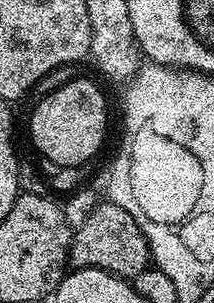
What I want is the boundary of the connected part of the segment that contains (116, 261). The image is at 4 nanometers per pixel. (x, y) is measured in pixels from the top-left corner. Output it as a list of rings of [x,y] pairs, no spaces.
[[[99,201],[96,202],[93,213],[89,213],[85,225],[81,225],[72,234],[69,263],[72,268],[100,267],[125,280],[133,281],[152,266],[153,260],[145,233],[141,233],[137,221],[133,221],[133,217],[129,217],[129,213],[121,209],[121,205]]]

